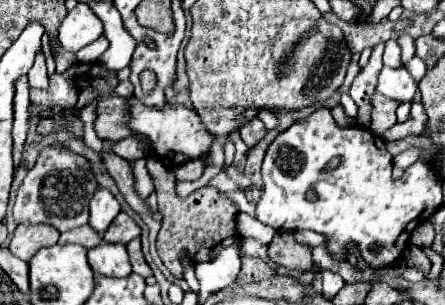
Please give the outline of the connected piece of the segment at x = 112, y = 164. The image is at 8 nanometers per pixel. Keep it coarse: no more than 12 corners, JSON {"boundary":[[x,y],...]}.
{"boundary":[[101,152],[105,172],[115,180],[127,204],[147,212],[145,200],[133,190],[133,172],[125,158]]}

